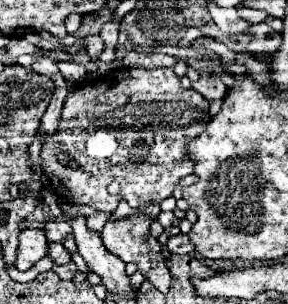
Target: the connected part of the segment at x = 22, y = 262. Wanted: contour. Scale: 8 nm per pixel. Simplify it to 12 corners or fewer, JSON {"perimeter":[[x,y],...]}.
{"perimeter":[[42,228],[20,232],[16,268],[28,270],[48,254]]}

